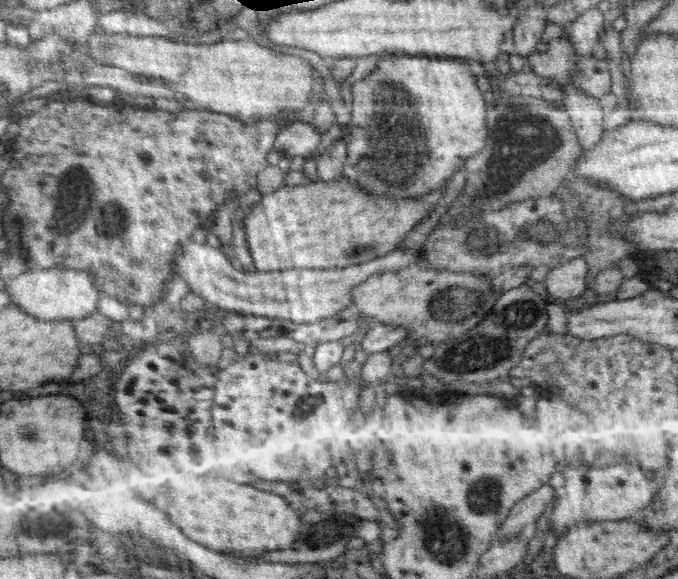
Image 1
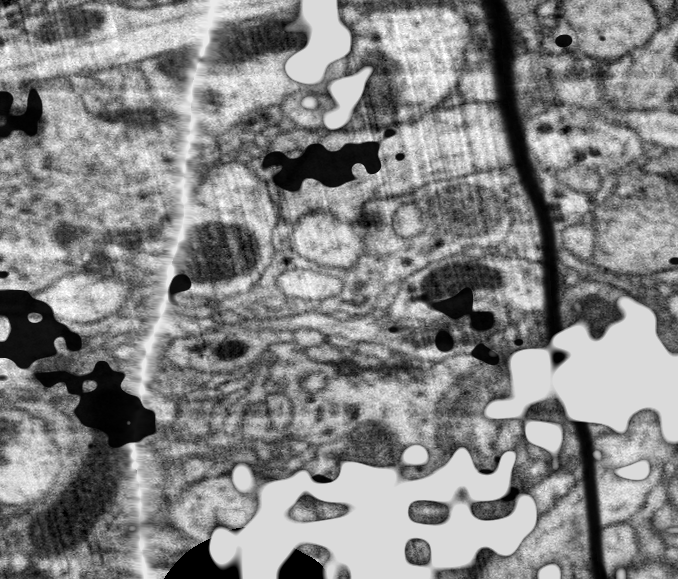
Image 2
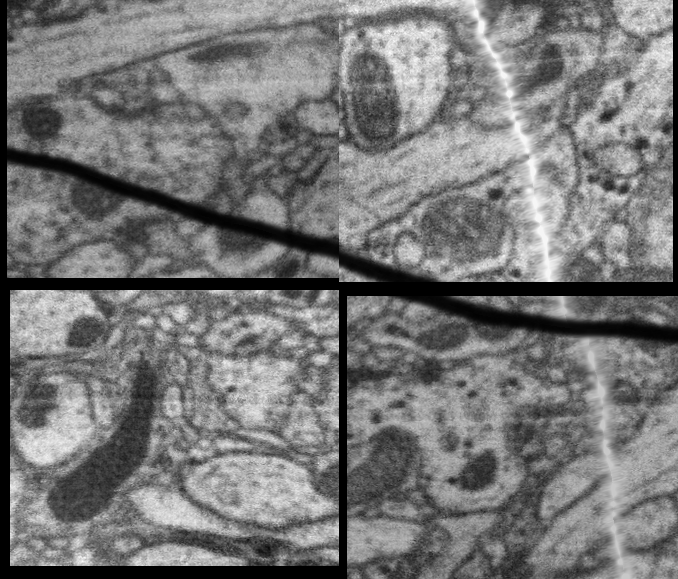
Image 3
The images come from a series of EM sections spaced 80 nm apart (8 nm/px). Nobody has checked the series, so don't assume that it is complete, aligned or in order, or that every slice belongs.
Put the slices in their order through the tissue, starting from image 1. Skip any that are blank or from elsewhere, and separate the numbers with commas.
1, 3, 2

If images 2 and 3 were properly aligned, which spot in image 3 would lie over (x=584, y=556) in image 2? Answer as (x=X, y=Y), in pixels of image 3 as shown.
(x=600, y=550)

